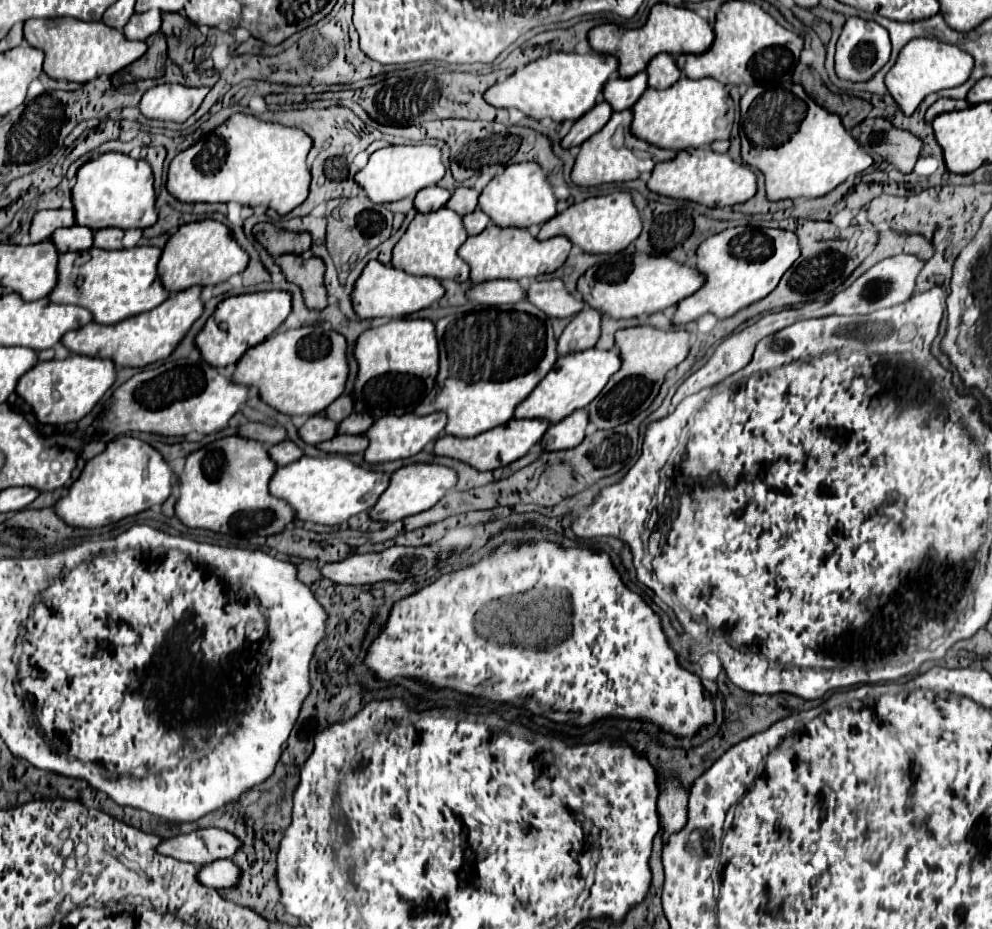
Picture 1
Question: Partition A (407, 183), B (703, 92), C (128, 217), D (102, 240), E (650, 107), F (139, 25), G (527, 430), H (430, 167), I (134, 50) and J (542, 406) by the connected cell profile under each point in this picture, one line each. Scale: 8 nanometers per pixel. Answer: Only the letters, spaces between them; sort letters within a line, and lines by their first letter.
A H
B E
C
D
F
G
I
J

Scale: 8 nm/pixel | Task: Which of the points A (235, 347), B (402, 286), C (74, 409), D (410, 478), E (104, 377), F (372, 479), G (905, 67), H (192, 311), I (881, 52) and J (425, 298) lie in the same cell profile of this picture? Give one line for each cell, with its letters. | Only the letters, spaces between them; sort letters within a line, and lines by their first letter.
A
B J
C E
D
F
G
H
I

